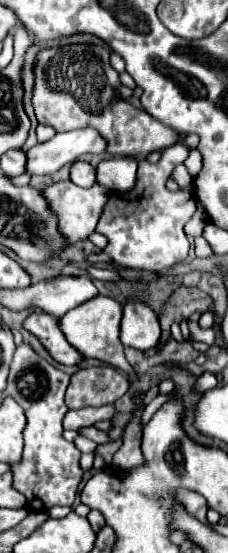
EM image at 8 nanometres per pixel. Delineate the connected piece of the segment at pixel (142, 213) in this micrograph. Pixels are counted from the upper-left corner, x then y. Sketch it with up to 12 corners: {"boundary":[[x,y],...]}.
{"boundary":[[183,145],[109,193],[103,261],[161,273],[187,257],[195,201],[165,181]]}

